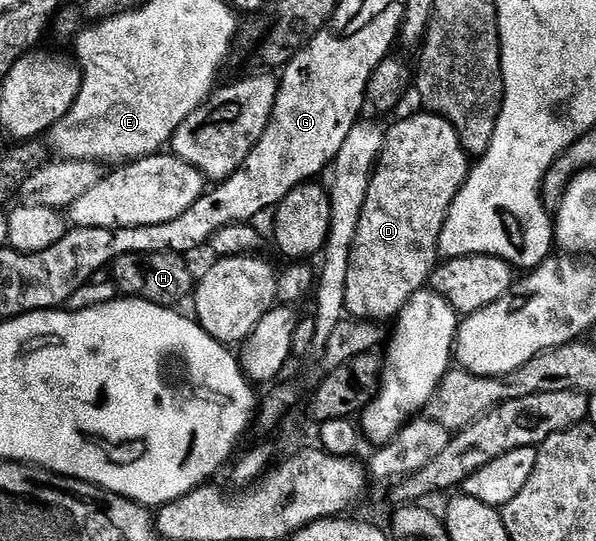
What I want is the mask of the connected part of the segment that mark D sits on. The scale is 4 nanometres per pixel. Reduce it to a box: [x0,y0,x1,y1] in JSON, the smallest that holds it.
[346,112,470,323]

